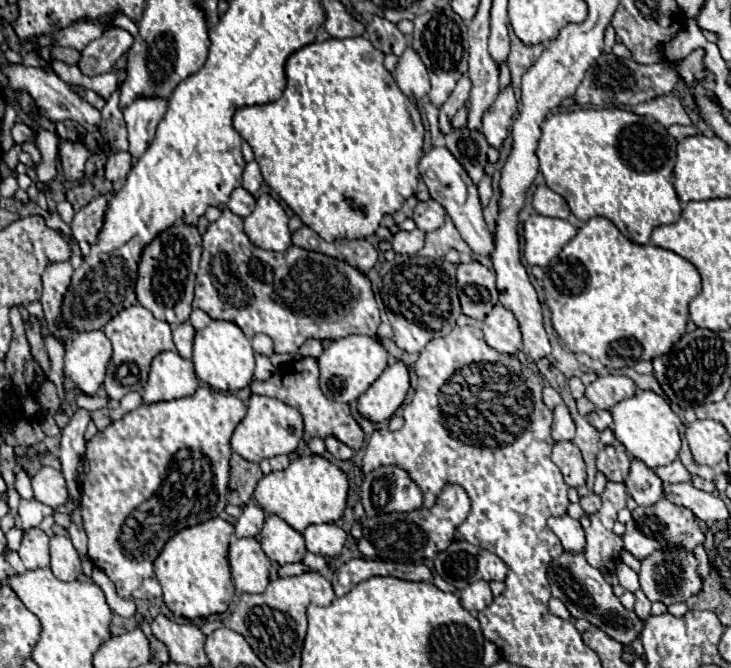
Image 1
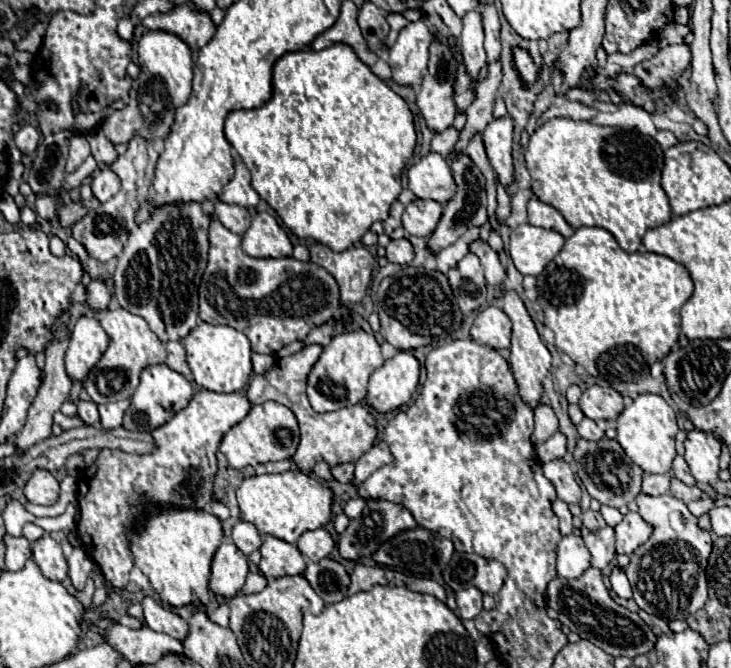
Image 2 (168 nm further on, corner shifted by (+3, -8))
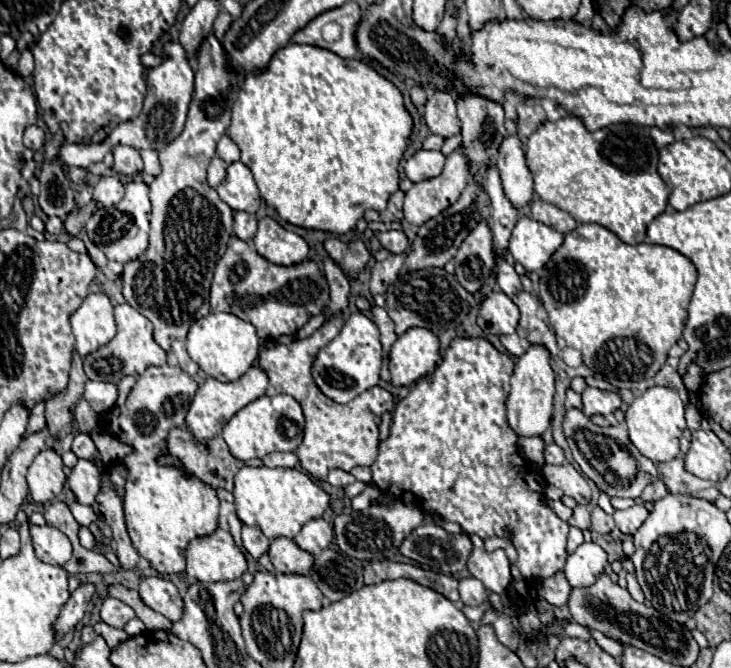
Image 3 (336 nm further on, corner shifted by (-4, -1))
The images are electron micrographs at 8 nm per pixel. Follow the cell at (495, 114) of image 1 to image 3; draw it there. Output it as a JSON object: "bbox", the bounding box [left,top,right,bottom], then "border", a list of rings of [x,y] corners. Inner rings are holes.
{"bbox":[496,135,532,207],"border":[[[516,135],[504,137],[500,149],[498,149],[498,159],[496,167],[502,177],[504,193],[510,199],[514,207],[528,205],[532,199],[532,173],[526,165],[526,157],[522,151],[522,143]]]}

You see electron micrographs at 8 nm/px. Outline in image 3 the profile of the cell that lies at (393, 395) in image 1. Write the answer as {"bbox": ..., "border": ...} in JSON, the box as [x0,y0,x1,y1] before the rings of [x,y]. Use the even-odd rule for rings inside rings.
{"bbox":[388,329,440,387],"border":[[[410,329],[398,337],[388,355],[390,383],[404,387],[434,371],[440,359],[440,343],[428,329]]]}

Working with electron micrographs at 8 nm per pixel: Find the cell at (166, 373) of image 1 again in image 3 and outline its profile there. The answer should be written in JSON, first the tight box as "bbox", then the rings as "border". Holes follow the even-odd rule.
{"bbox":[106,365,220,575],"border":[[[162,365],[162,367],[148,367],[132,387],[128,399],[124,405],[114,407],[106,417],[106,431],[114,437],[118,437],[122,443],[128,443],[134,447],[134,453],[124,459],[128,467],[128,481],[126,481],[126,495],[124,495],[124,515],[126,515],[126,527],[132,539],[134,549],[140,557],[148,559],[150,565],[160,575],[180,575],[184,573],[184,549],[188,549],[188,541],[192,537],[206,537],[208,533],[214,533],[218,529],[218,517],[220,517],[220,501],[216,497],[216,491],[202,483],[196,477],[186,479],[180,469],[158,465],[156,457],[162,455],[162,443],[164,437],[172,427],[184,427],[184,415],[192,403],[192,397],[198,389],[198,383],[188,377],[180,367]]]}

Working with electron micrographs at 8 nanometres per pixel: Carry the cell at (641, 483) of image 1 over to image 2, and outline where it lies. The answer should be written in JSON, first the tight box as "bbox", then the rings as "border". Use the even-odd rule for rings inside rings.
{"bbox":[627,494,713,622],"border":[[[639,494],[637,496],[637,506],[639,506],[639,514],[641,518],[653,526],[653,532],[649,536],[649,540],[645,544],[641,544],[633,554],[631,554],[631,562],[627,566],[627,578],[631,582],[633,588],[633,600],[637,602],[637,606],[653,616],[659,616],[665,622],[677,620],[677,618],[687,618],[689,614],[697,612],[705,600],[707,600],[707,560],[713,548],[713,536],[711,530],[703,530],[697,524],[697,518],[691,512],[683,512],[683,504],[677,506],[669,506],[667,510],[667,496],[671,494],[663,494],[663,496],[645,496]]]}

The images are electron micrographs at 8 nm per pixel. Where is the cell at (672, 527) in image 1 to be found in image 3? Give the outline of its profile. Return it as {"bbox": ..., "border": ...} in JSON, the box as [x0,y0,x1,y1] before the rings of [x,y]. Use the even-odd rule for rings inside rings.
{"bbox":[614,501,648,535],"border":[[[636,501],[636,505],[632,505],[630,509],[614,511],[614,521],[624,535],[634,535],[640,529],[640,525],[646,521],[646,517],[648,509],[644,507],[642,501]]]}

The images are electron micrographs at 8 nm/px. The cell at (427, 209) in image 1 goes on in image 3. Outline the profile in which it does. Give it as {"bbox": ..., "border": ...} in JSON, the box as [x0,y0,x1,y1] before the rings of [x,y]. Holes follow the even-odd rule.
{"bbox":[404,147,468,225],"border":[[[460,147],[456,151],[452,151],[446,157],[446,165],[444,171],[428,181],[422,183],[414,183],[410,191],[406,191],[406,199],[404,199],[404,217],[408,223],[412,225],[424,225],[426,221],[430,221],[432,217],[436,217],[438,213],[442,213],[446,207],[450,207],[452,203],[456,203],[456,199],[460,197],[460,193],[464,191],[466,183],[468,183],[468,157],[464,157],[464,153],[460,153]]]}

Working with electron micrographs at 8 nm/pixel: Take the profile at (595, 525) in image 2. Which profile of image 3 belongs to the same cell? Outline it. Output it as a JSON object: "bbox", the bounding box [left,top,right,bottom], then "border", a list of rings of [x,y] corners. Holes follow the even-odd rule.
{"bbox":[592,507,616,535],"border":[[[594,507],[594,511],[592,511],[592,529],[604,535],[604,533],[610,533],[614,527],[616,527],[616,523],[614,523],[612,515],[606,515],[600,507]]]}

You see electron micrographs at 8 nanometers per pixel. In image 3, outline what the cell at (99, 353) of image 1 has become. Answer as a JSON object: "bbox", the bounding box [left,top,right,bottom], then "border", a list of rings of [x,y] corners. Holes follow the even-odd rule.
{"bbox":[70,293,116,357],"border":[[[90,293],[76,313],[70,317],[72,333],[76,337],[76,351],[80,357],[94,353],[116,335],[112,303],[102,293]]]}

